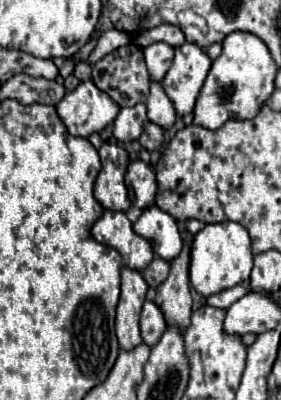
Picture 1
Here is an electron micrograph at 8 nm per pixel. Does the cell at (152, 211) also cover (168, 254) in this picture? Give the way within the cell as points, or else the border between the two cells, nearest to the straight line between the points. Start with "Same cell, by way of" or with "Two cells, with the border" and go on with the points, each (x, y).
Same cell, by way of (167, 223)

